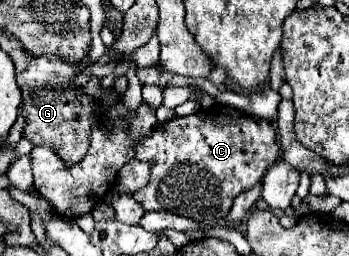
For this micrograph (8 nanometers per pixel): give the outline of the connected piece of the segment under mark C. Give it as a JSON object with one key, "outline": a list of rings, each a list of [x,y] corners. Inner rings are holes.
{"outline":[[[222,104],[212,106],[210,112],[176,116],[160,124],[134,150],[140,162],[150,164],[150,182],[132,198],[148,212],[166,210],[208,226],[222,224],[234,198],[254,188],[280,154],[276,132],[268,120],[256,120]],[[180,168],[190,168],[190,172]],[[192,170],[198,170],[198,174],[192,174]]]}

